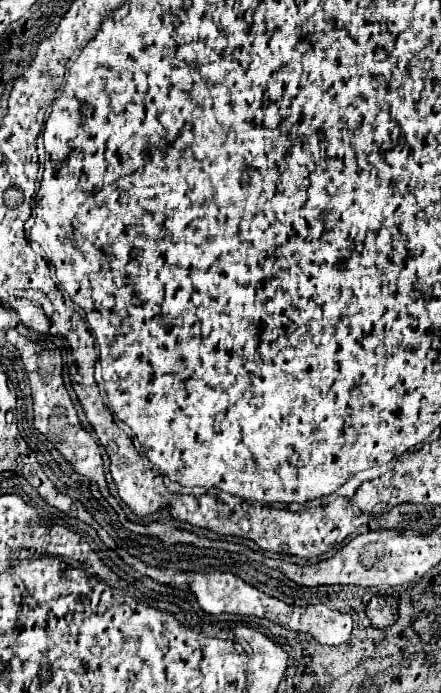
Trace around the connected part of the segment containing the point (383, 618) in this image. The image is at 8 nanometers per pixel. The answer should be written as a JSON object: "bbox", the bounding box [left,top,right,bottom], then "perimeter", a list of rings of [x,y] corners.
{"bbox":[365,595,397,629],"perimeter":[[[375,595],[365,609],[375,629],[385,629],[397,621],[397,601],[389,595]]]}

